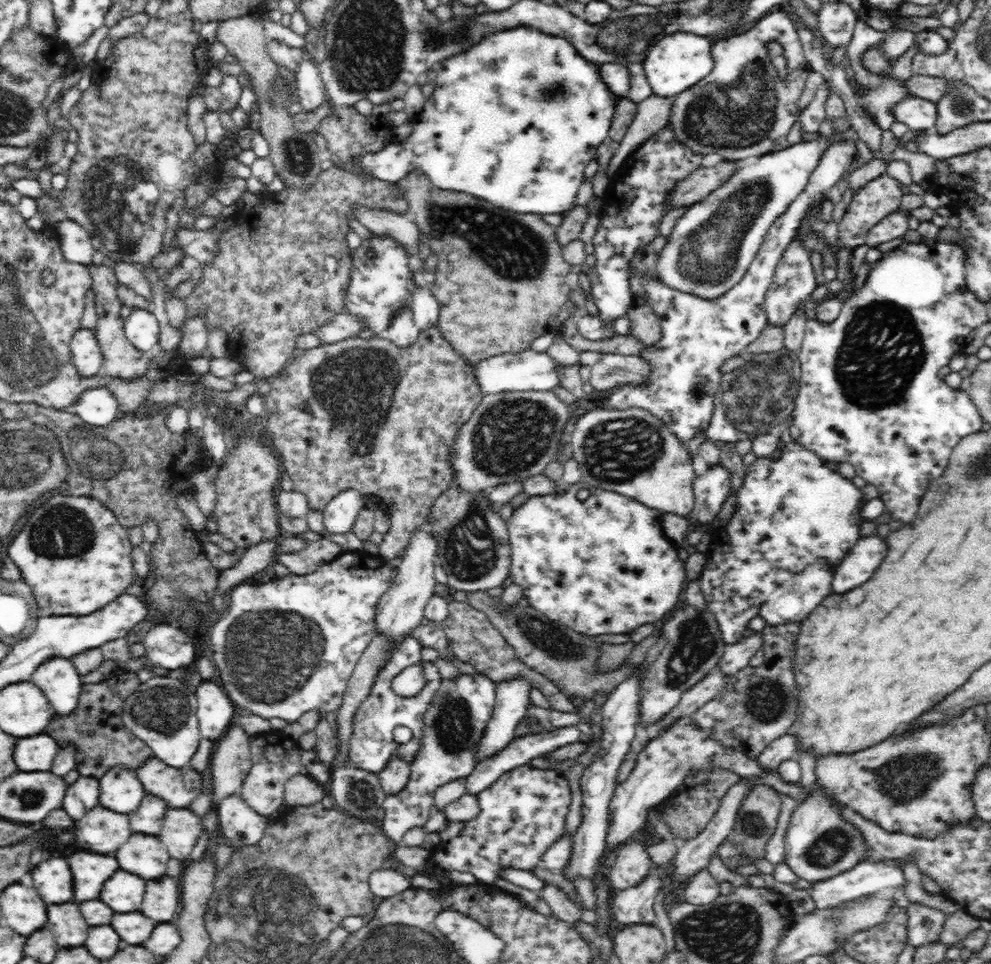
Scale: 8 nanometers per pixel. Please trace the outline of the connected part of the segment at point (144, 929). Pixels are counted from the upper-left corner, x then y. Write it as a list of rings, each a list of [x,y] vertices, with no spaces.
[[[128,912],[128,914],[114,914],[110,926],[120,934],[120,938],[124,942],[128,942],[128,944],[140,944],[140,942],[144,942],[144,940],[150,938],[150,934],[152,934],[152,930],[154,930],[156,924],[158,922],[146,918],[140,912],[132,912],[132,914]]]

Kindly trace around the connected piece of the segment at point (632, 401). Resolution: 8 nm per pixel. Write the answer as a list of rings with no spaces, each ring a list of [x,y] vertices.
[[[836,142],[836,144],[831,144],[825,150],[817,168],[811,173],[804,190],[788,206],[788,210],[778,217],[772,223],[772,226],[769,226],[754,260],[752,260],[750,266],[748,266],[748,271],[744,274],[744,278],[736,286],[730,287],[724,294],[718,295],[716,298],[705,299],[700,295],[665,286],[662,282],[640,275],[640,271],[629,269],[632,296],[634,299],[642,297],[642,299],[646,299],[646,303],[652,305],[652,309],[660,317],[661,337],[655,343],[648,344],[648,348],[640,354],[640,358],[643,358],[648,364],[649,369],[645,382],[640,382],[640,385],[628,383],[622,385],[622,388],[618,388],[618,390],[612,390],[610,396],[608,396],[608,406],[610,408],[614,408],[614,411],[622,411],[628,408],[640,408],[648,411],[650,415],[660,418],[660,422],[664,422],[665,428],[681,444],[688,444],[698,432],[704,432],[710,426],[715,412],[715,397],[720,390],[720,382],[722,382],[722,370],[720,370],[722,364],[726,360],[730,360],[732,356],[747,351],[749,344],[754,342],[760,336],[760,332],[766,328],[767,316],[763,304],[779,260],[783,257],[788,245],[798,235],[804,217],[826,197],[834,184],[838,184],[838,181],[846,176],[852,160],[856,158],[856,154],[858,154],[858,150],[856,150],[854,142]]]

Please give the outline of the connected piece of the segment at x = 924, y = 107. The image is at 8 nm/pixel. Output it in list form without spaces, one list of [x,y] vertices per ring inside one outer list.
[[[912,96],[898,102],[890,114],[894,115],[894,120],[904,122],[909,130],[920,132],[934,131],[938,118],[934,101]]]

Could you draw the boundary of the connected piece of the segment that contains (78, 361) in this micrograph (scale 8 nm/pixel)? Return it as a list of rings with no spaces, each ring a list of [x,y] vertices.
[[[78,328],[70,341],[71,362],[84,378],[98,375],[103,366],[103,354],[96,340],[94,329]]]

